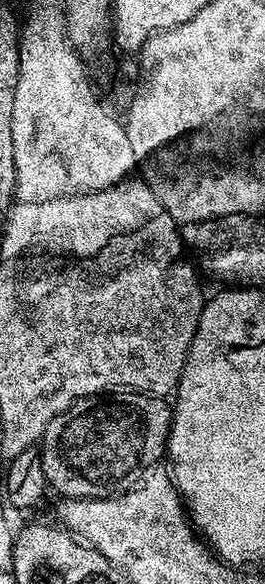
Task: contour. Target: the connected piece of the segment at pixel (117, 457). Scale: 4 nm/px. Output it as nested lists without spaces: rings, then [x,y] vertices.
[[[120,390],[79,399],[68,411],[53,417],[43,434],[41,454],[48,488],[63,499],[109,499],[130,491],[156,466],[159,458],[164,458],[172,410],[166,398],[137,391]]]

